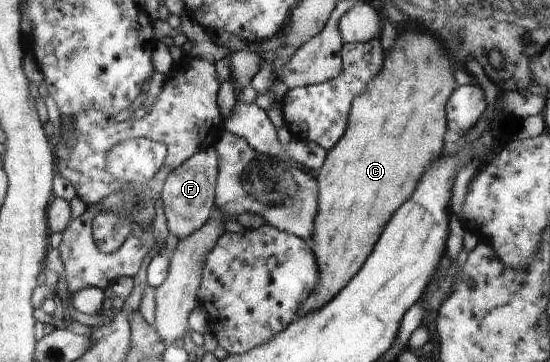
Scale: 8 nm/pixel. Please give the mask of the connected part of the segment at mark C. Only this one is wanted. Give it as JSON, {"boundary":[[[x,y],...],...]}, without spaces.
{"boundary":[[[419,29],[400,31],[393,46],[387,51],[387,63],[382,63],[381,75],[375,75],[367,85],[369,95],[359,95],[355,107],[351,107],[351,127],[346,127],[343,143],[339,141],[326,155],[325,161],[314,175],[323,187],[323,215],[319,215],[319,235],[311,239],[315,243],[314,254],[320,267],[319,287],[300,306],[299,317],[329,303],[371,255],[383,227],[391,215],[413,195],[419,177],[427,171],[431,161],[443,153],[445,105],[455,91],[453,69],[439,43],[429,33]]]}

